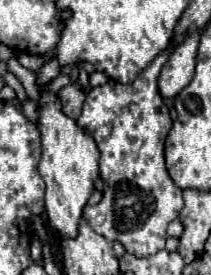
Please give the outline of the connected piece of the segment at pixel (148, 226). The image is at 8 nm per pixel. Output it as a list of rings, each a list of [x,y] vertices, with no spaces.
[[[173,48],[163,50],[131,84],[121,84],[121,82],[107,82],[103,86],[91,88],[85,104],[83,104],[83,112],[77,118],[77,124],[81,128],[85,128],[97,148],[99,148],[99,170],[101,170],[101,180],[105,184],[103,188],[103,200],[97,206],[87,206],[83,210],[83,218],[89,222],[89,226],[105,236],[107,240],[117,240],[125,246],[125,250],[129,254],[135,256],[151,256],[159,250],[165,248],[165,240],[167,240],[167,224],[173,222],[179,216],[179,210],[183,208],[183,190],[173,184],[167,168],[165,168],[165,158],[163,158],[163,150],[165,150],[165,136],[169,134],[171,128],[171,118],[169,118],[169,110],[163,104],[163,98],[157,92],[157,76],[161,66],[167,62],[169,54],[173,52]]]

